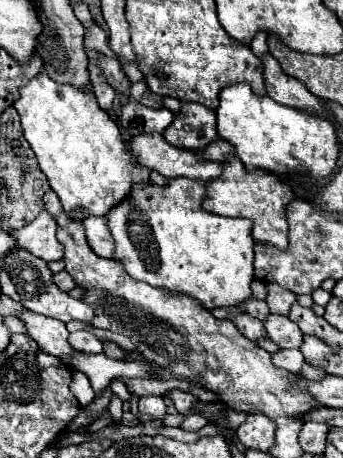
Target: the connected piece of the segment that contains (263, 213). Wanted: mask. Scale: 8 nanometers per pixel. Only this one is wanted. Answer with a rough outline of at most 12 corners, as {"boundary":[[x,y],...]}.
{"boundary":[[231,144],[200,158],[223,162],[202,208],[254,222],[258,244],[288,248],[286,204],[296,194],[276,174],[247,172]]}

